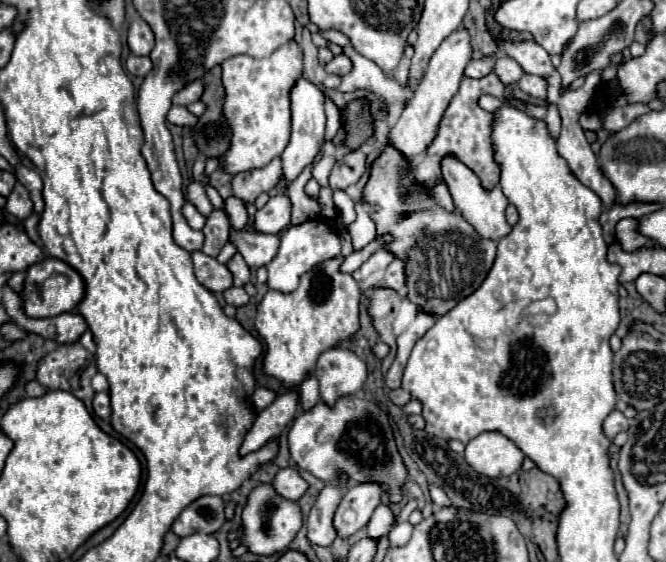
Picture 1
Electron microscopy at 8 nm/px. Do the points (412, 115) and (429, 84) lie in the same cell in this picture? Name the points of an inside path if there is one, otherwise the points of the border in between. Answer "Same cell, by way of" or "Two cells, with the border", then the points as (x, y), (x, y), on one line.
Same cell, by way of (421, 100)

